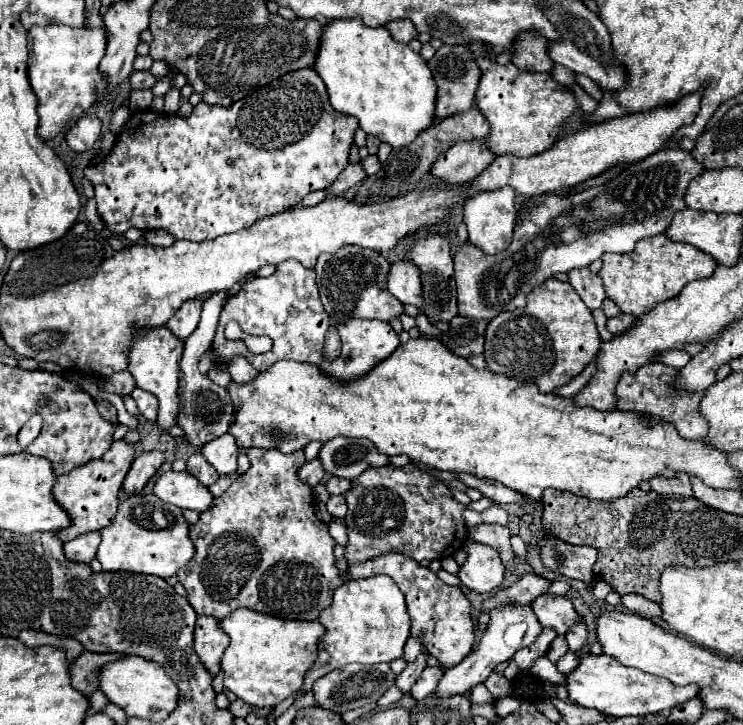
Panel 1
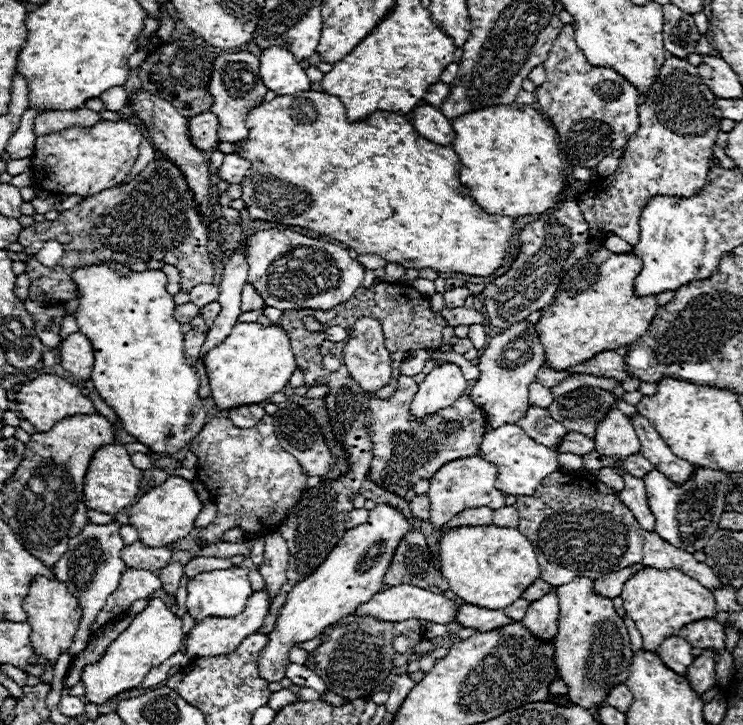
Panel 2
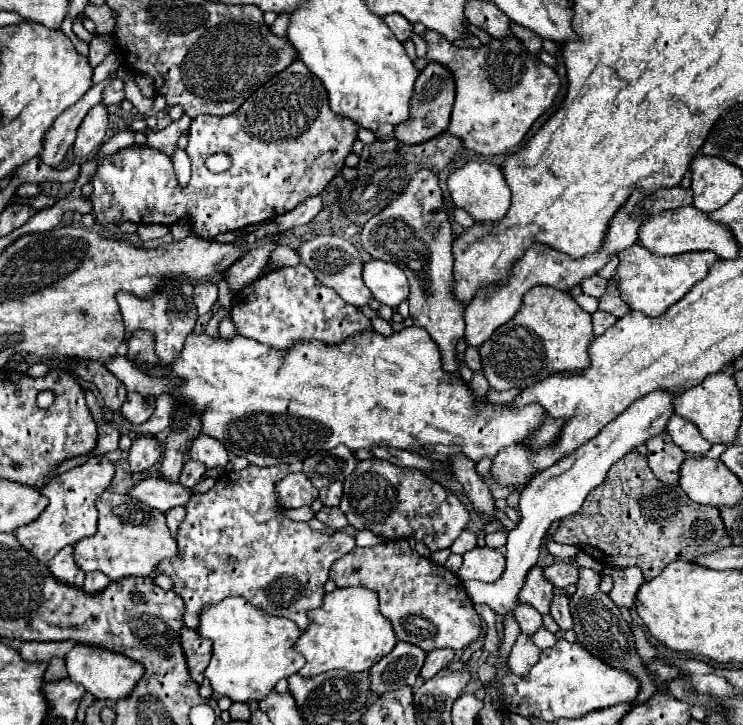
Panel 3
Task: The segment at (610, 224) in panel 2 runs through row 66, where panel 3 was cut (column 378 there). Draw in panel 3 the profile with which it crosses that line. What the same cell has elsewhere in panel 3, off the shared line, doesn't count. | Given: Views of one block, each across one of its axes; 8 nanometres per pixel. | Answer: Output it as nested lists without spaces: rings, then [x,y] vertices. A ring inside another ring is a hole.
[[[396,642],[394,650],[386,654],[368,670],[370,694],[386,694],[400,686],[414,686],[422,670],[426,652],[410,642]]]

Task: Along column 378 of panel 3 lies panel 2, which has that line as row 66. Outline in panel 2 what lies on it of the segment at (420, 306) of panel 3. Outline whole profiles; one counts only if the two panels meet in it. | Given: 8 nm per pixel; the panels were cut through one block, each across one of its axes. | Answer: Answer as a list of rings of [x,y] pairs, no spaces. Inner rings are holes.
[[[234,52],[222,54],[214,60],[212,76],[210,76],[210,94],[214,94],[214,106],[210,108],[212,114],[218,116],[218,138],[220,142],[238,142],[248,136],[246,116],[248,112],[258,106],[268,92],[260,78],[260,60],[252,52]]]

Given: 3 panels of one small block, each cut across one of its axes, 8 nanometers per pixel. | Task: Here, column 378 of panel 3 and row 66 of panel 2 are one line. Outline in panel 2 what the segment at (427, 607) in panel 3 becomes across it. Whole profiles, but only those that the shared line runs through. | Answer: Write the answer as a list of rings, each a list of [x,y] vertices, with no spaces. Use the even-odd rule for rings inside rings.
[[[562,26],[548,54],[546,82],[536,88],[540,112],[554,124],[560,150],[570,166],[596,168],[598,162],[620,150],[638,130],[638,90],[616,70],[592,66],[576,46],[572,26]]]

